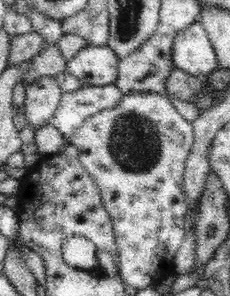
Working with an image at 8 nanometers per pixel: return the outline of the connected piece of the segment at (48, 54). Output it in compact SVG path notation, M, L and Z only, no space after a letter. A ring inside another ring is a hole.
M58 41L55 43L48 43L44 48L31 58L30 68L23 74L22 82L30 84L40 76L54 76L56 77L59 72L66 72L66 59L60 53Z

